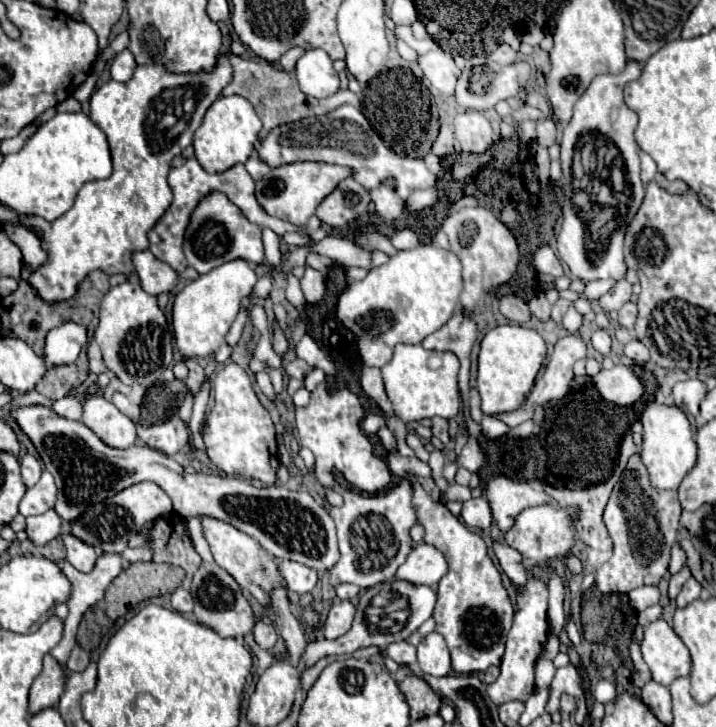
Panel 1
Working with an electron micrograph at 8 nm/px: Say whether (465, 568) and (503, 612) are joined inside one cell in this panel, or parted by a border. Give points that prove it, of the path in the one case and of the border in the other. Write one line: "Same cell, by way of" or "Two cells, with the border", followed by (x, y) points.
Same cell, by way of (485, 593)

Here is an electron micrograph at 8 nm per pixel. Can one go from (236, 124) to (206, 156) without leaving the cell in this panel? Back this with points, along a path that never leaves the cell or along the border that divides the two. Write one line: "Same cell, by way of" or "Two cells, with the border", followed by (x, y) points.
Same cell, by way of (211, 154)

